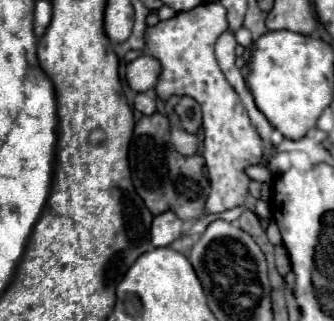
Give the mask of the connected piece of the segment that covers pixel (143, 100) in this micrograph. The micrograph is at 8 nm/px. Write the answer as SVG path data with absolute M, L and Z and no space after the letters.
M137 94L135 96L135 108L149 116L149 114L155 112L155 100L149 94Z

